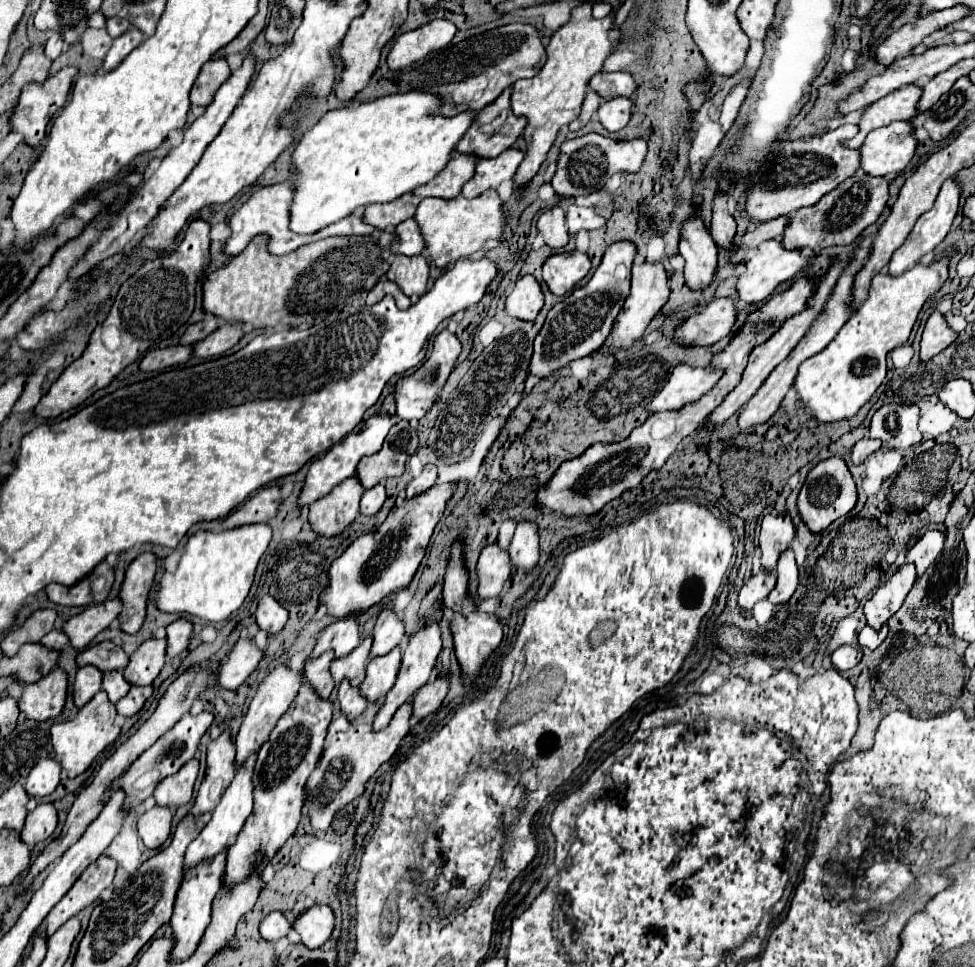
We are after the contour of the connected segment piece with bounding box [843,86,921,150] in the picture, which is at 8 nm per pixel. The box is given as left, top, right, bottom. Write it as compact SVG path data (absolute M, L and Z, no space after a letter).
M903 86L901 90L889 92L885 98L869 104L861 118L859 118L859 132L849 140L843 142L843 146L849 146L851 150L859 148L865 136L881 126L889 126L895 120L909 120L915 116L915 106L917 100L921 98L921 88L919 86Z

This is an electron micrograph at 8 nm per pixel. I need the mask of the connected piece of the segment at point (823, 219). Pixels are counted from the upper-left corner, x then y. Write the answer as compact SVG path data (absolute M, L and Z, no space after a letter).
M857 172L849 180L841 182L841 186L825 194L825 198L817 202L817 206L793 212L785 226L781 242L787 250L811 250L811 252L817 252L827 246L849 246L867 226L871 226L881 216L887 198L889 184L883 178L871 178L865 172Z

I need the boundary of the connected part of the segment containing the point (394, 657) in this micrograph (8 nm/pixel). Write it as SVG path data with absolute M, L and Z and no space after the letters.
M399 646L381 658L371 658L371 662L367 666L367 678L361 684L361 694L365 694L365 698L369 702L375 702L377 698L385 696L397 680L399 666L401 666L401 648Z

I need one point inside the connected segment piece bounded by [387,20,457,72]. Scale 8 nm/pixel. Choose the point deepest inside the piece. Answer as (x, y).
(412, 46)

